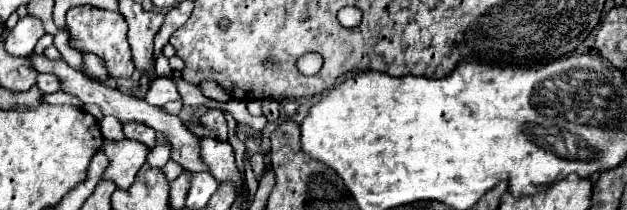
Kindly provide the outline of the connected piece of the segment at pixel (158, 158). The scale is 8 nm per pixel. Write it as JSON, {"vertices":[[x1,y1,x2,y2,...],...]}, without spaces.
{"vertices":[[156,144,150,154,148,154,148,162,154,166,164,166,170,160,170,146,168,144]]}

